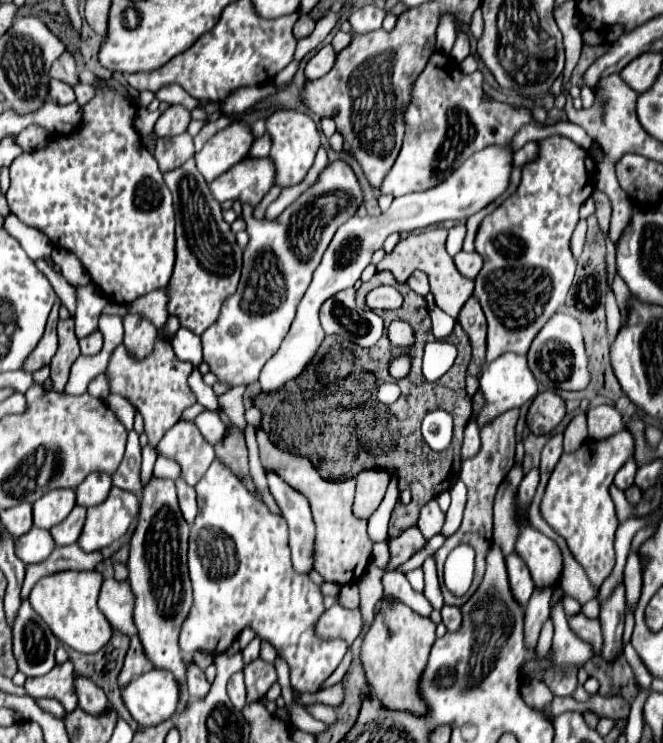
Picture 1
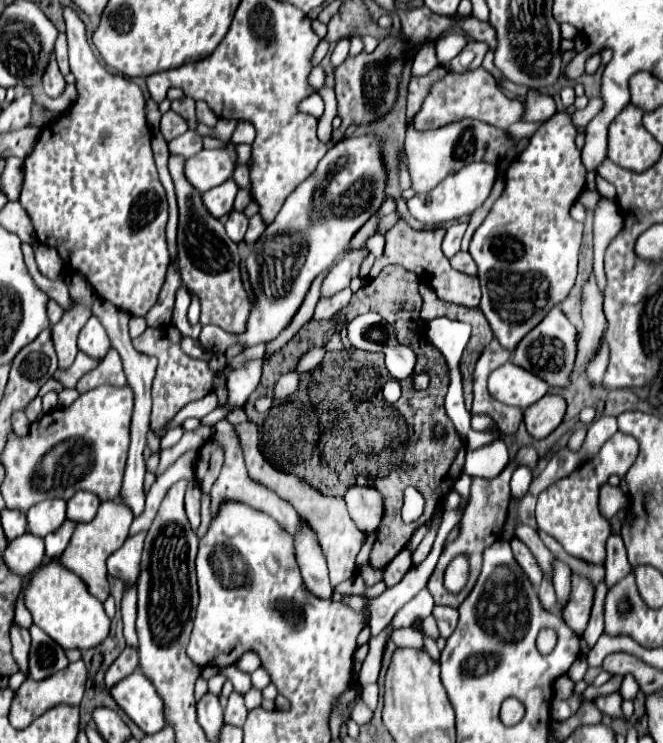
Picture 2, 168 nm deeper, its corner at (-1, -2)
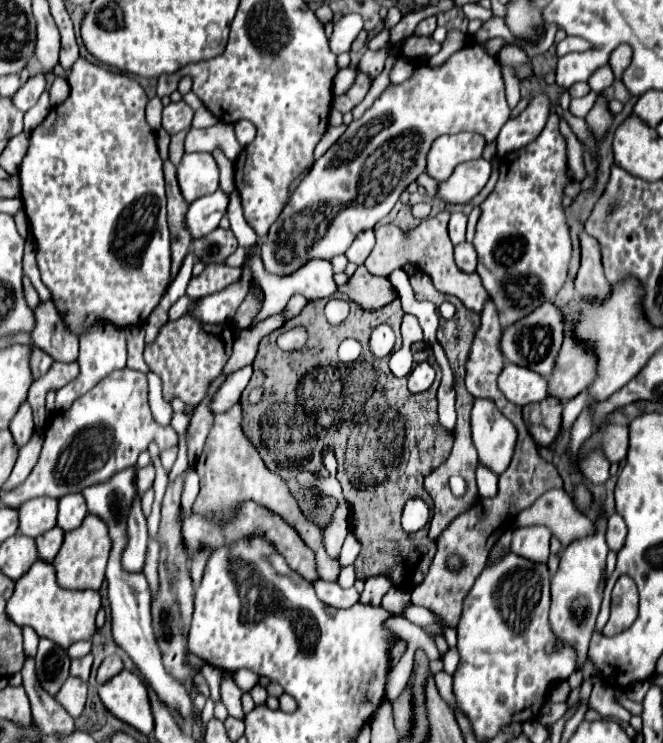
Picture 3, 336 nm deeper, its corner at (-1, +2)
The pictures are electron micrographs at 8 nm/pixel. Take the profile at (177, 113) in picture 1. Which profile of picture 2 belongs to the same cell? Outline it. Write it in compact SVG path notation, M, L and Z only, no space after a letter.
M168 110L166 114L162 114L162 122L160 122L160 132L164 134L166 142L170 142L172 138L184 134L188 130L188 124L182 116L178 116L176 112Z

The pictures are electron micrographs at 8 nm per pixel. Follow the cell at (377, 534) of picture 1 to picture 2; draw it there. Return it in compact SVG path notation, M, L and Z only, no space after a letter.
M376 530L368 532L368 538L366 538L366 542L364 542L364 546L362 546L362 550L360 550L358 558L356 558L356 566L358 566L358 568L368 562L368 556L370 556L370 552L372 552L372 544L374 544L374 540L376 540L374 536L376 536Z

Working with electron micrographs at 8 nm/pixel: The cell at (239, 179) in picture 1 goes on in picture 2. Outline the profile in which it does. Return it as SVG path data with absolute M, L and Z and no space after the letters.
M232 178L202 194L202 200L204 200L208 212L212 212L212 216L216 216L216 218L220 218L232 210L234 198L236 198L236 182Z

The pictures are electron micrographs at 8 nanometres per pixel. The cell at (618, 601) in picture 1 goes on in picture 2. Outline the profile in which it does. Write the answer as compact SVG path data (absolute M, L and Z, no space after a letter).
M612 534L608 544L606 544L606 586L612 588L616 582L620 582L632 568L628 564L628 558L626 558L626 548L624 548L624 542L622 542L622 536L618 534Z

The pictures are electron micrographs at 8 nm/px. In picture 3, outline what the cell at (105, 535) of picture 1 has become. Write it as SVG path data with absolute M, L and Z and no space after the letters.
M86 516L80 528L64 534L64 544L52 562L56 568L56 582L66 590L98 590L104 582L104 564L108 560L108 548L112 548L112 540L108 540L108 528L104 528L102 520L96 516Z

